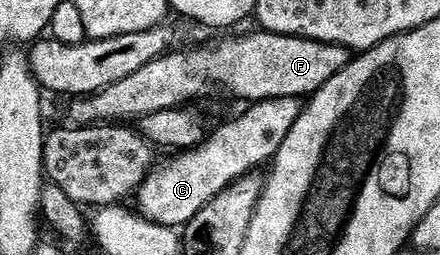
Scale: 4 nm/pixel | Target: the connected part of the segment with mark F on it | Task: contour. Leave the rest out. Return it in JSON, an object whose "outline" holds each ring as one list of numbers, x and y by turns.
{"outline":[[256,30,250,36,233,36,237,34,229,34,226,40,221,40,218,44,205,44,202,48,189,48,186,52,177,52,178,50,170,50,164,56,155,58,155,62,147,62,147,66,142,66,140,70,135,70,135,74,123,78,123,82,115,82,111,86,107,86,102,92,94,92,91,96,77,98,72,101,73,104,69,108,69,116,74,125,77,126,100,126,106,122,139,122,147,114,159,114,159,110,171,110,182,106,192,105,192,100,197,100,200,96,209,96,213,91,226,92,229,96,234,96,237,100,245,100,244,102,256,102,259,100,274,100,275,98,298,98,312,97,313,93,319,91,331,78,335,78,335,74,339,74,349,65,351,52,348,48,340,48,337,44,324,44,318,40,308,40,302,36,280,36,274,32,266,32,264,30]]}

